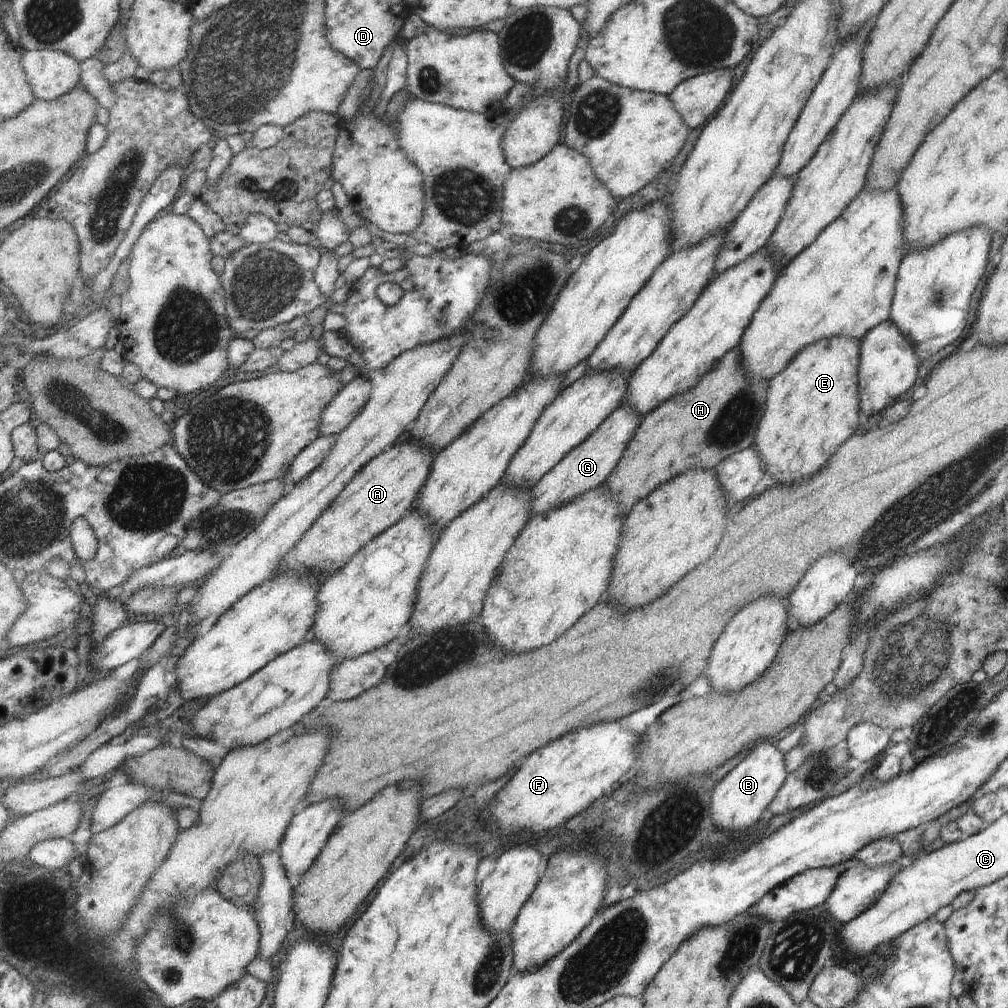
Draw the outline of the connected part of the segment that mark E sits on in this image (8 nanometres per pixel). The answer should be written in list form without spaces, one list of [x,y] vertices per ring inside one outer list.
[[[855,337],[825,338],[801,348],[793,360],[771,380],[768,380],[765,408],[757,422],[756,434],[753,436],[752,449],[757,452],[763,475],[772,481],[770,489],[781,488],[785,484],[803,484],[815,478],[827,460],[837,452],[837,447],[849,438],[858,424],[863,420],[859,412],[857,394],[857,366],[859,364],[859,340]]]

